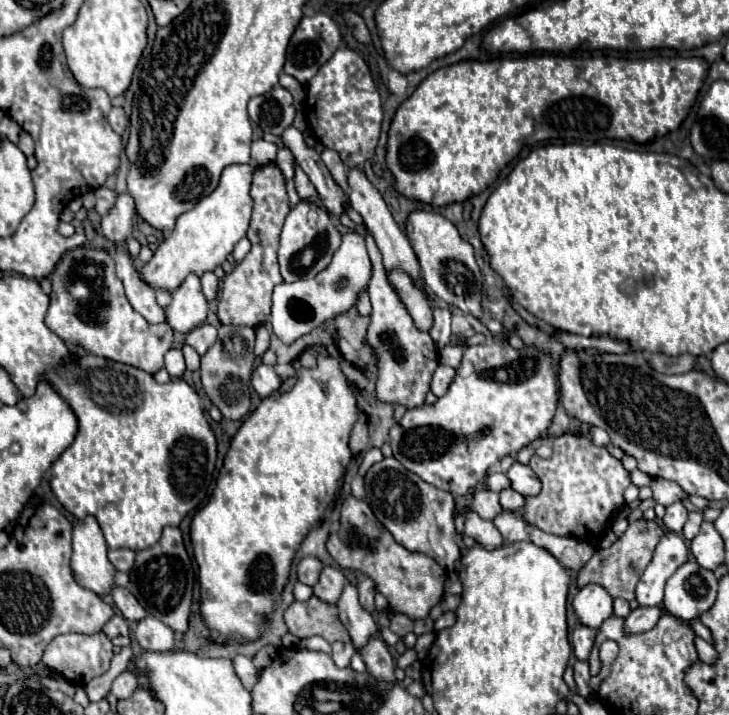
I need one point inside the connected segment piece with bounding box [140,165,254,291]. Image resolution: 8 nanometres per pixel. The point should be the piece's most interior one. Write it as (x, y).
(203, 237)

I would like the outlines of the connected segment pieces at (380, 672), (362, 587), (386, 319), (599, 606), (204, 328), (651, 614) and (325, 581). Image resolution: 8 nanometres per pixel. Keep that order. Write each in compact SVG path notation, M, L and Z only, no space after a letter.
M372 635L372 639L368 639L368 643L364 647L360 647L358 653L364 659L370 675L374 675L376 679L382 679L382 681L394 681L396 683L394 659L388 653L386 643L378 635Z
M358 575L358 593L360 593L360 603L366 611L374 611L374 595L376 595L376 587L372 583L372 579L368 579L366 575Z
M370 235L366 237L366 247L372 261L372 279L368 283L372 321L366 339L374 347L374 353L378 357L380 375L376 383L376 395L380 401L386 403L404 403L406 407L418 407L424 403L424 395L430 389L432 373L438 367L438 351L430 335L424 335L424 331L416 331L412 317L408 315L408 311L404 311L404 303L400 303L400 299L396 299L396 291L388 287L382 257Z
M596 583L584 585L574 597L572 605L580 623L594 629L598 629L600 623L612 615L612 597L608 595L608 591L604 591L604 587Z
M202 323L200 327L194 327L188 335L186 335L186 343L190 347L196 349L198 355L204 355L208 351L208 347L214 345L218 337L218 329L214 325L208 325L208 323Z
M638 607L636 611L630 611L626 617L626 631L628 633L644 633L652 629L662 615L660 607Z
M324 565L322 573L320 573L320 581L312 587L314 595L320 597L326 603L336 603L338 597L340 597L340 593L342 593L344 581L346 581L346 577L344 577L342 569Z

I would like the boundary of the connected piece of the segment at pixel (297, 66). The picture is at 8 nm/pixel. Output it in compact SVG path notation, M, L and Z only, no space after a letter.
M320 11L314 17L304 17L300 21L300 25L296 27L292 39L290 39L288 55L286 55L286 63L284 63L284 73L292 75L302 85L306 85L316 75L316 71L332 57L332 53L338 49L340 43L342 43L340 29L338 29L336 21L330 15Z

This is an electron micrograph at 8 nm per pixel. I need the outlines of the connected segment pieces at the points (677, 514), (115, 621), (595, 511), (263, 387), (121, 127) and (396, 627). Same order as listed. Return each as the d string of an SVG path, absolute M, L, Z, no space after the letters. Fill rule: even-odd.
M676 501L672 503L670 507L666 507L666 515L664 515L664 525L674 531L674 533L680 533L684 523L686 523L686 517L688 517L688 511L686 507L682 505L682 501Z
M116 615L116 617L112 617L106 625L104 625L104 629L102 629L110 639L116 639L116 637L120 637L120 635L128 635L128 621L122 617L122 615Z
M564 433L552 439L552 457L542 459L532 455L532 471L536 471L542 489L534 497L526 497L526 503L516 509L526 523L540 527L552 535L578 537L596 545L612 523L612 515L618 507L624 507L624 491L630 485L630 473L622 461L612 457L606 447L598 447L590 437L578 433Z
M260 363L260 365L254 369L254 373L252 373L252 387L254 387L254 391L256 391L260 397L272 395L272 393L280 387L280 383L282 383L282 379L280 379L280 375L274 371L272 365Z
M112 107L112 111L108 113L108 123L110 123L110 127L118 133L118 135L122 135L124 131L126 131L126 127L128 127L128 117L124 115L124 111L120 109L120 107Z
M396 613L396 615L392 615L392 619L390 619L390 629L392 629L398 637L404 637L406 633L410 633L412 627L414 627L414 623L412 623L412 619L408 619L408 615Z

